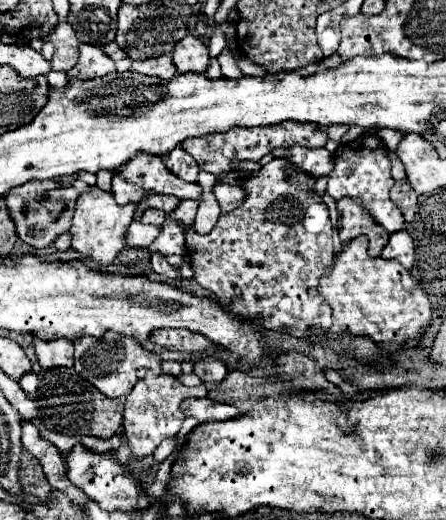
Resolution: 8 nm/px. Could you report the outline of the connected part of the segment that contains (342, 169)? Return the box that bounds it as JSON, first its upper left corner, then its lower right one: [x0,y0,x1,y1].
[326,135,405,233]

